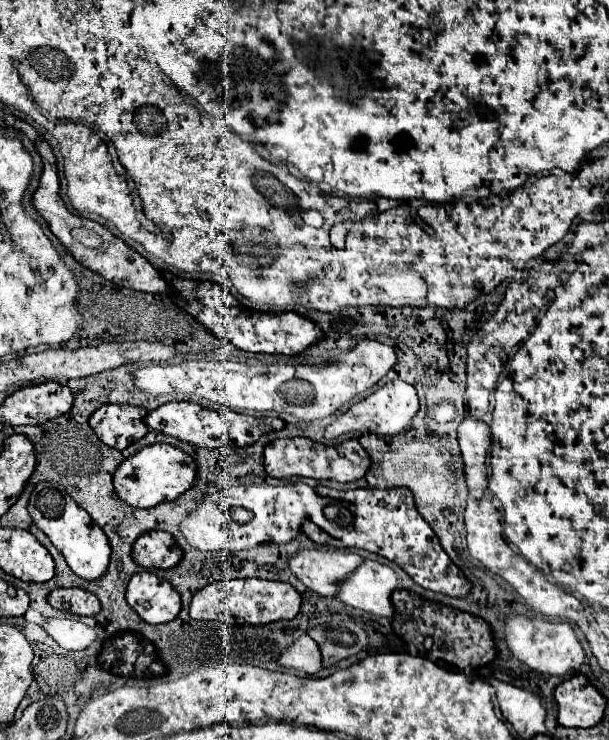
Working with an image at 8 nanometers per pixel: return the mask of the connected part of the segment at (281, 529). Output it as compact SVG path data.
M283 483L283 485L233 485L209 495L195 511L191 511L179 525L185 541L199 551L241 551L261 543L285 543L281 539L293 539L301 533L301 519L307 517L329 535L341 539L343 529L327 521L323 507L331 503L329 497L319 497L307 483Z

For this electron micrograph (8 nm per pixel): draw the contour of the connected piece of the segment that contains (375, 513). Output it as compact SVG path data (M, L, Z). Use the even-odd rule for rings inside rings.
M405 487L395 489L359 489L355 495L355 509L359 511L359 525L355 527L353 545L377 553L393 563L397 563L417 585L431 589L435 593L463 597L471 591L471 583L465 579L461 569L453 565L443 547L439 545L437 535L419 515L413 503L413 495Z

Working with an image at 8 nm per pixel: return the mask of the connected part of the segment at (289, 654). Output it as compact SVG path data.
M301 635L291 647L287 647L283 651L283 655L279 657L279 663L283 667L297 669L307 675L313 675L323 667L321 665L321 651L317 649L317 643L309 635Z

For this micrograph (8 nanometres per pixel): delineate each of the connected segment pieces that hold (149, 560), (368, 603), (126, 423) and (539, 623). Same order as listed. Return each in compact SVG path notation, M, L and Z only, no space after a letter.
M147 531L141 535L131 549L133 561L145 569L169 569L179 563L183 557L181 547L175 543L171 533L165 531Z
M363 559L361 567L357 567L353 575L349 575L349 579L341 581L335 597L355 609L379 617L391 617L391 593L395 589L399 589L399 579L391 567L371 559Z
M103 405L91 415L89 425L105 445L113 449L125 449L131 439L137 441L149 431L143 423L145 415L147 411L141 407Z
M507 615L505 617L505 641L509 651L529 665L533 671L567 677L579 671L585 661L585 651L569 623L551 623L543 619L531 619L525 615Z

